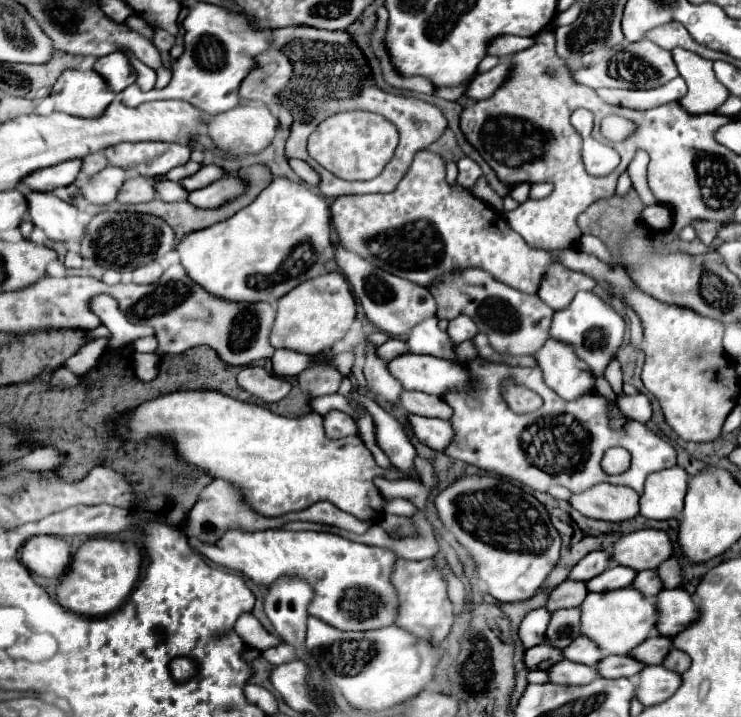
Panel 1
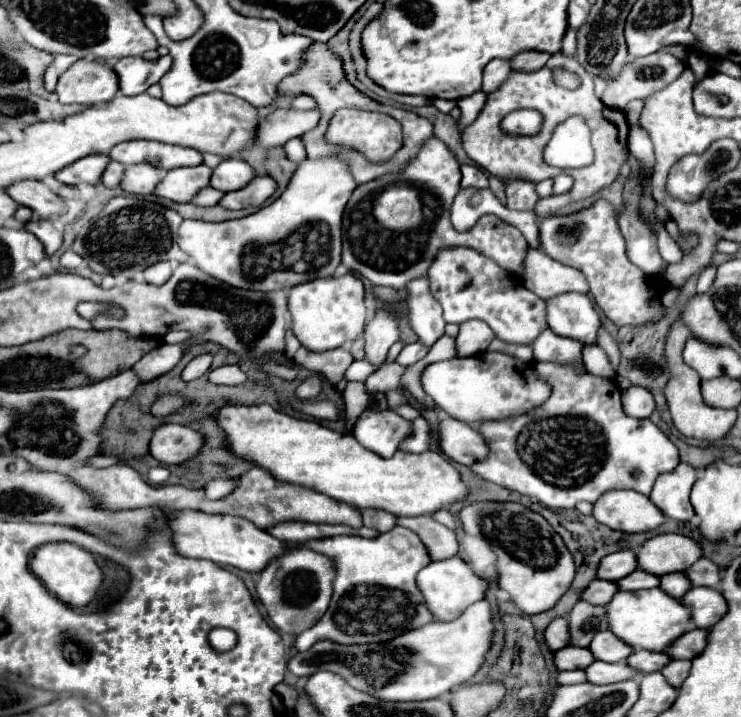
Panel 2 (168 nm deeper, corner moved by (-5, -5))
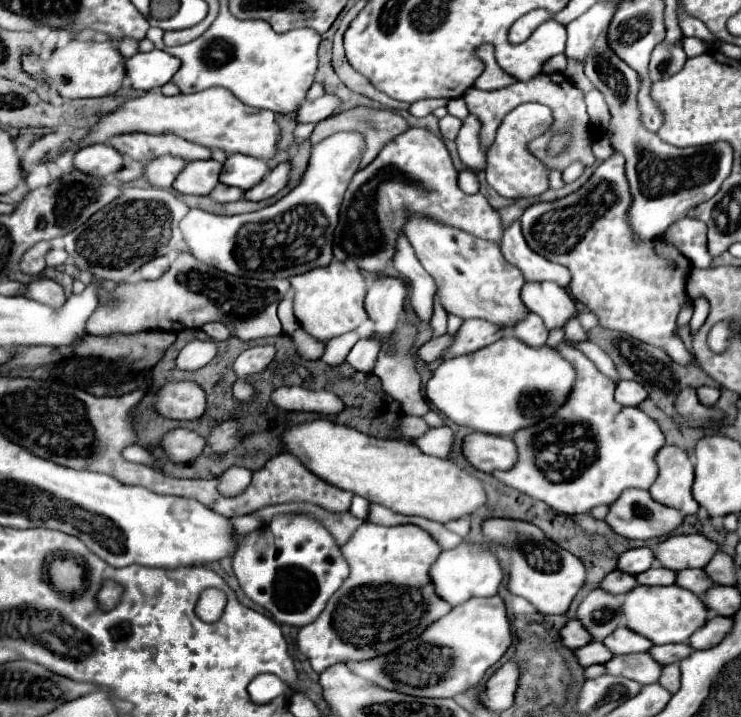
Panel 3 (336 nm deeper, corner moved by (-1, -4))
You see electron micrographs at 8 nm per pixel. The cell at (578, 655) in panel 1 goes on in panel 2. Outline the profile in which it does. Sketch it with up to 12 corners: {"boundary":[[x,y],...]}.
{"boundary":[[609,630],[595,634],[595,660],[623,662],[633,652]]}

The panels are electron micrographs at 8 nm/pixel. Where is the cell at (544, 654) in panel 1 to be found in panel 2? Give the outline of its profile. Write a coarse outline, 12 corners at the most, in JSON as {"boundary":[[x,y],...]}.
{"boundary":[[567,646],[555,652],[559,670],[587,668],[589,648]]}

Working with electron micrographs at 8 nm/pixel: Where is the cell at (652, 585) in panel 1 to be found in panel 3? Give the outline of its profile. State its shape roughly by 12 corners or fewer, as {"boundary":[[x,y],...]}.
{"boundary":[[683,569],[677,573],[679,587],[703,595],[713,581],[703,569]]}

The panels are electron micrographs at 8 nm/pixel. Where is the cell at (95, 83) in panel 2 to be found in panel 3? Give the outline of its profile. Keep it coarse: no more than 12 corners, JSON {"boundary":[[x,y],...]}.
{"boundary":[[69,41],[45,71],[65,99],[113,95],[125,79],[113,41]]}

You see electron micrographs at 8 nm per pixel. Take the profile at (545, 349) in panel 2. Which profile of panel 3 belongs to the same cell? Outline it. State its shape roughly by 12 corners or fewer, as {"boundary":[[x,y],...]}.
{"boundary":[[529,313],[511,335],[525,345],[547,345],[543,319]]}

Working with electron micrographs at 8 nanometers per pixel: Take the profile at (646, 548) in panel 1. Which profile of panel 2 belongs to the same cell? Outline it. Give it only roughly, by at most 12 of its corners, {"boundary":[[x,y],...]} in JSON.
{"boundary":[[683,534],[649,538],[639,568],[671,574],[691,568],[701,546]]}

